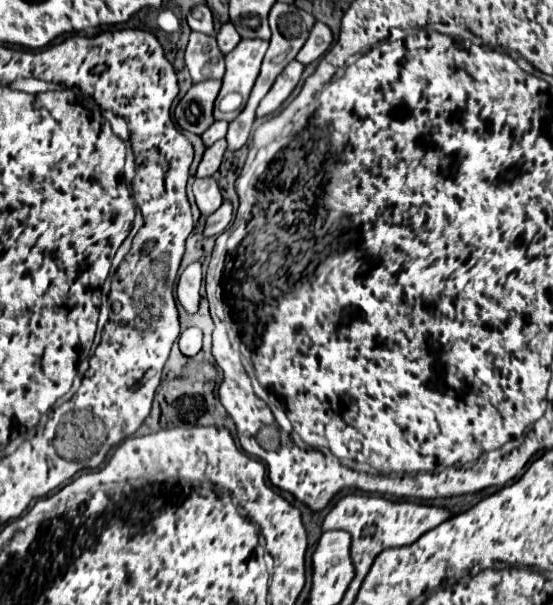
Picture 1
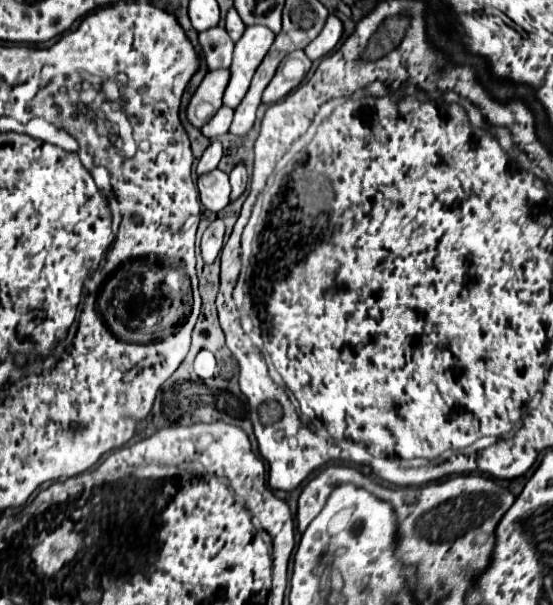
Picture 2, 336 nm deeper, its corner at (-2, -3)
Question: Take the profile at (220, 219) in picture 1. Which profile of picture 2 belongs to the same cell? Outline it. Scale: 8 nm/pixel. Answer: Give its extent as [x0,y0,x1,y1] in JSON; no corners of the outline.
[231,165,247,203]

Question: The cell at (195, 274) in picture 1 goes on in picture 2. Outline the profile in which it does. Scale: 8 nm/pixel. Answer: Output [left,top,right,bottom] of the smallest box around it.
[201,219,225,265]

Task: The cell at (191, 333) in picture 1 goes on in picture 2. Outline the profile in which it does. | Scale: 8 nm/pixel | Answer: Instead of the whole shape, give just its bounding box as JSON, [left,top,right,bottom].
[195,349,215,379]

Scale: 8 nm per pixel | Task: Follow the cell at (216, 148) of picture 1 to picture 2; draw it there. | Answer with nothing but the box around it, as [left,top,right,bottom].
[197,141,223,175]

